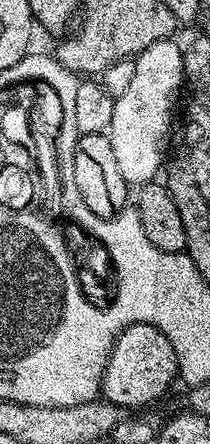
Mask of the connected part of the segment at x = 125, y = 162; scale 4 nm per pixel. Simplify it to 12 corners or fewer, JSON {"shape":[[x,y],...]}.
{"shape":[[175,39],[135,57],[107,133],[130,186],[157,179],[184,79]]}

